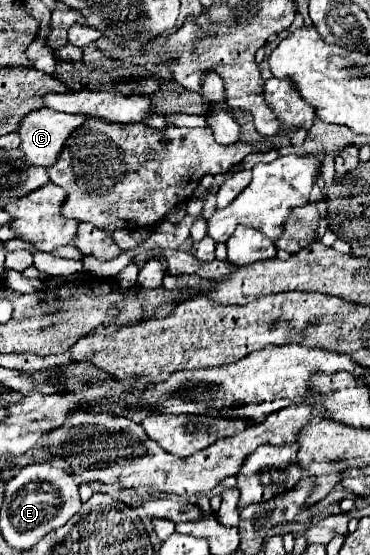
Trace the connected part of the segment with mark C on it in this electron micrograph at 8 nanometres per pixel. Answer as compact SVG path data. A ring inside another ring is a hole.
M37 109L27 113L21 119L19 125L19 151L23 153L23 163L31 163L31 167L47 167L51 163L55 163L55 159L59 157L65 139L71 135L73 129L77 129L81 123L85 121L83 115L69 115L69 113L59 113L59 111L49 111L49 109Z

